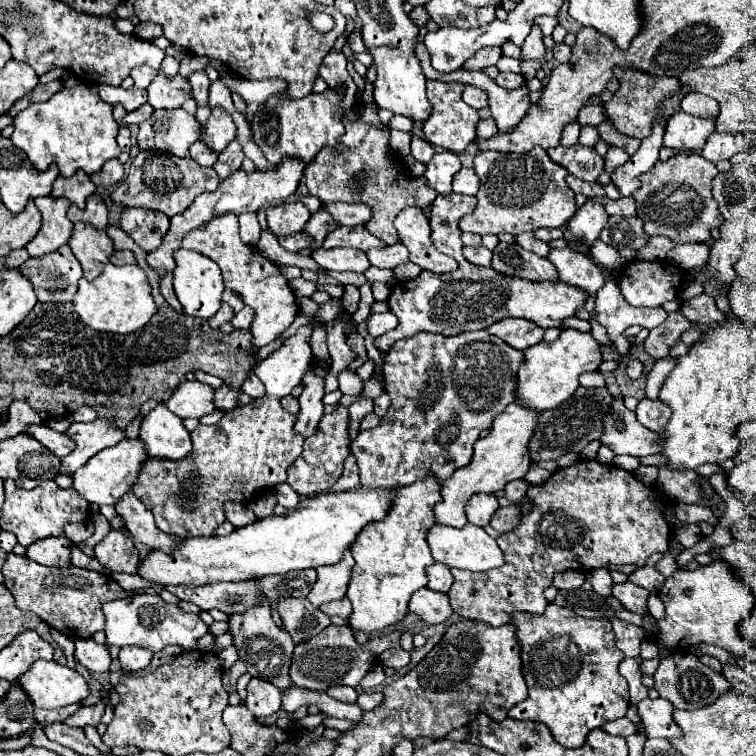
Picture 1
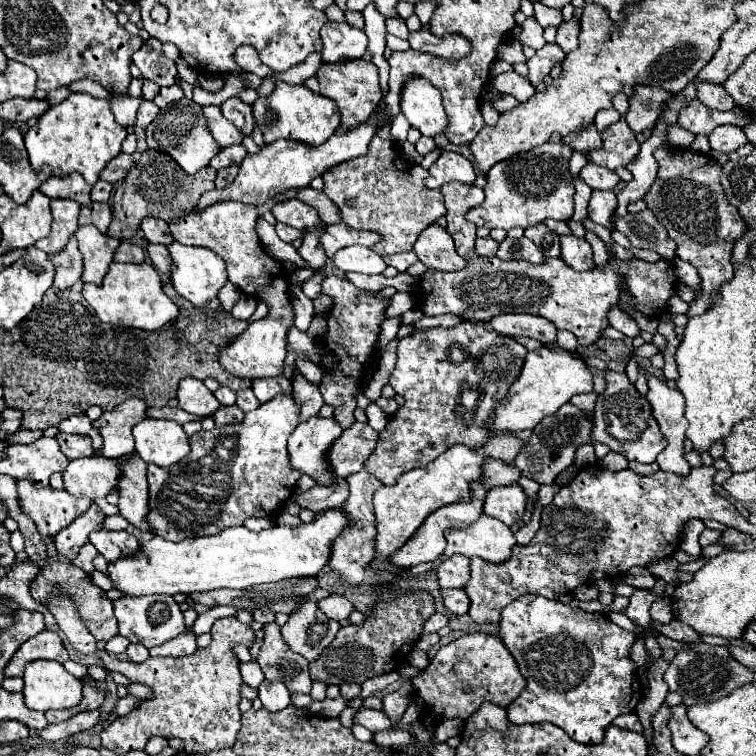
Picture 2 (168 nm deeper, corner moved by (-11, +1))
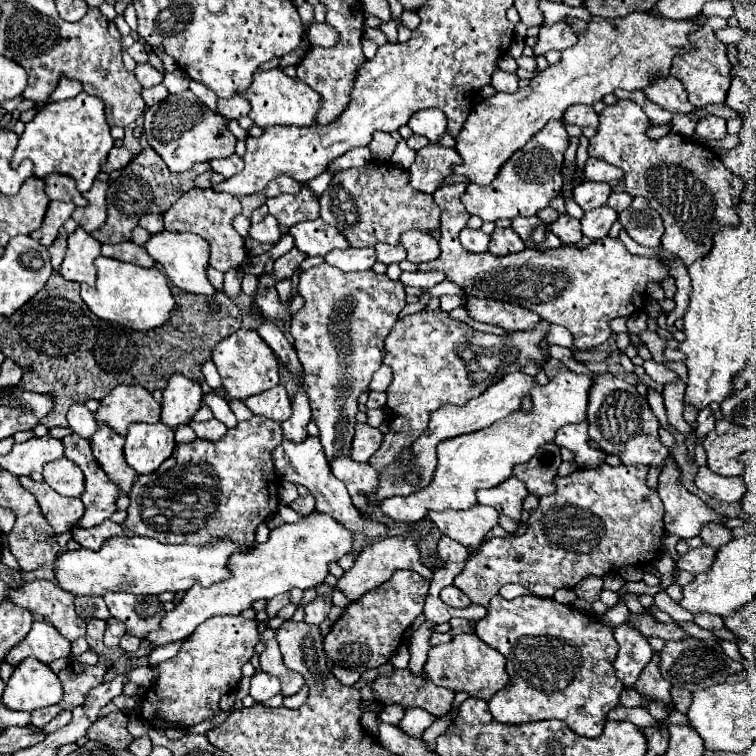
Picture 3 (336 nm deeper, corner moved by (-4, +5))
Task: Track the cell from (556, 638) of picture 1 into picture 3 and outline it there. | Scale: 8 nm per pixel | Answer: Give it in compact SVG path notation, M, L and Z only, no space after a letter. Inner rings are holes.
M500 594L490 600L486 618L478 620L476 634L500 654L504 654L506 672L510 674L510 682L504 690L500 690L490 702L490 712L498 722L504 724L524 724L536 720L562 720L580 736L596 738L602 734L606 714L620 704L620 692L624 684L618 680L614 670L614 658L618 652L618 644L614 640L612 628L600 622L596 616L584 614L578 608L554 602L552 598L538 596L520 596L514 600L506 600Z

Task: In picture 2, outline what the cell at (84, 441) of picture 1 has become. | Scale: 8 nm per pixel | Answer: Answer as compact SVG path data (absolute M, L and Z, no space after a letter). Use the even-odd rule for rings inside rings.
M125 400L119 404L119 408L113 408L111 412L103 412L101 418L93 422L93 426L103 436L103 456L105 458L117 458L133 452L133 426L147 418L149 406L143 404L143 400Z

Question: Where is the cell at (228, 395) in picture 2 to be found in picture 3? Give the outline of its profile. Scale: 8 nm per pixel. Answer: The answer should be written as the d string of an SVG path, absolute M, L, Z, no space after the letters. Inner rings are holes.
M210 392L210 394L204 394L204 404L214 412L214 418L224 422L228 428L234 428L236 418L234 418L234 414L232 414L232 410L230 410L230 406L228 406L228 402L224 398Z

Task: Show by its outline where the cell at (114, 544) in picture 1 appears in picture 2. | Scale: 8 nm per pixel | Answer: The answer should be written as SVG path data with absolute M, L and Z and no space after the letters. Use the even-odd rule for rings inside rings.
M99 530L99 532L91 532L89 542L97 548L97 552L113 562L121 556L133 556L139 550L139 542L133 534L129 532L111 532L111 530Z

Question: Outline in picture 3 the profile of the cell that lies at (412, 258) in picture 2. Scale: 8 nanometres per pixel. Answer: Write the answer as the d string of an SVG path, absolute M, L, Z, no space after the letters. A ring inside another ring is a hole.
M378 244L376 254L378 254L378 262L382 264L394 264L406 258L406 250L402 246L390 246L390 244Z

